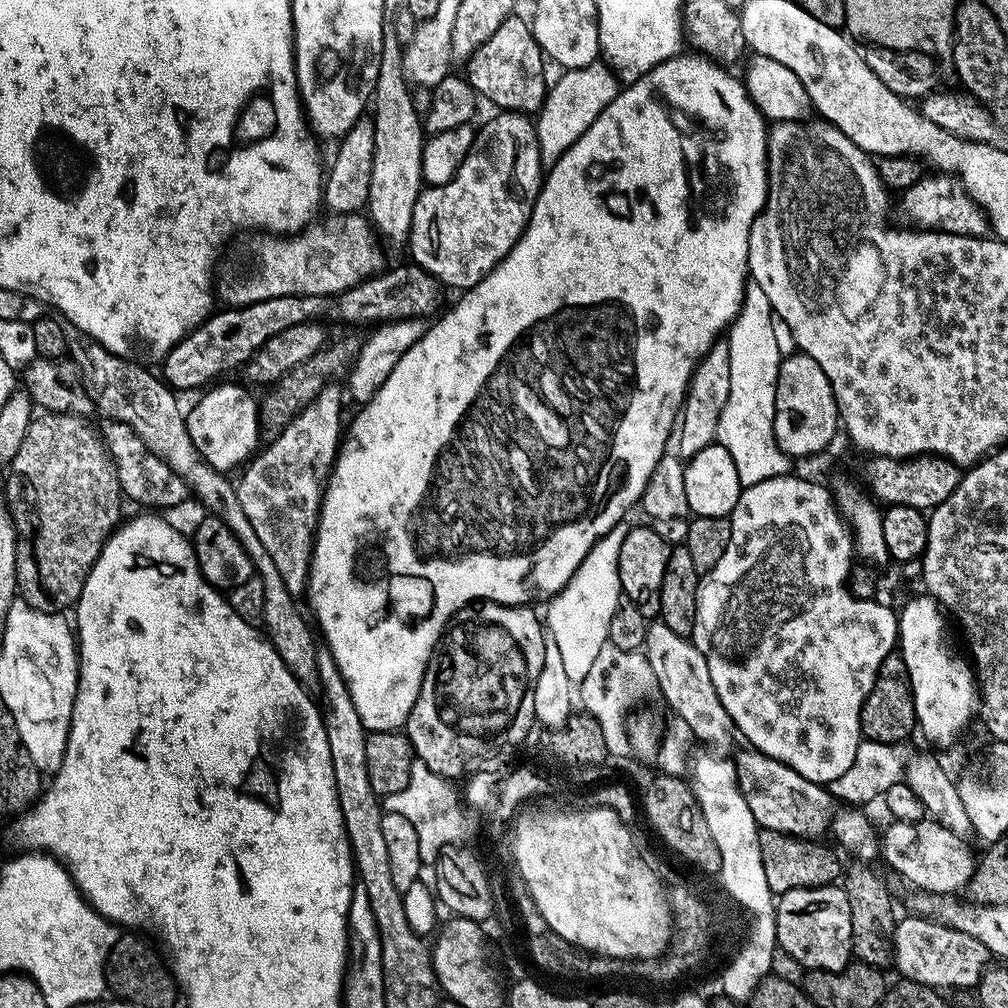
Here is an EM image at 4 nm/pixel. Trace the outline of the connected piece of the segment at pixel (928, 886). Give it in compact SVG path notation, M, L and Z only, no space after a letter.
M931 818L915 822L892 820L889 825L882 832L882 858L914 884L915 889L928 893L956 894L967 885L974 871L974 856L972 860L969 841L965 837L954 834L954 830L946 830L946 826Z

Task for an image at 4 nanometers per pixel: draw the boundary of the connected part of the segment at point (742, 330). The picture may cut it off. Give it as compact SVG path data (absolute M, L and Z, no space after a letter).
M745 283L740 313L726 332L730 350L730 398L726 398L716 431L716 440L728 451L730 458L734 458L738 478L744 488L766 478L787 476L793 471L793 461L780 450L774 434L776 379L782 359L775 327L770 298L766 298L762 286Z

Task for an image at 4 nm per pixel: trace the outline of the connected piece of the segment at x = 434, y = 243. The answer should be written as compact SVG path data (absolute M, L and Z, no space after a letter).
M500 110L495 114L493 120L478 128L472 149L455 174L444 184L425 187L414 202L412 229L408 231L406 241L406 248L412 251L411 263L437 276L449 289L472 288L508 257L508 252L520 241L520 235L532 217L532 207L536 205L546 175L540 162L535 123L522 112Z

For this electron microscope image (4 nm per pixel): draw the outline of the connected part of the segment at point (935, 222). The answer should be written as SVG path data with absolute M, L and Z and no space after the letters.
M925 174L914 186L910 186L904 192L899 193L900 212L904 215L903 223L916 230L927 230L929 232L945 232L955 236L979 236L987 237L990 225L983 208L975 204L968 196L968 190L960 183L957 177L951 174Z

